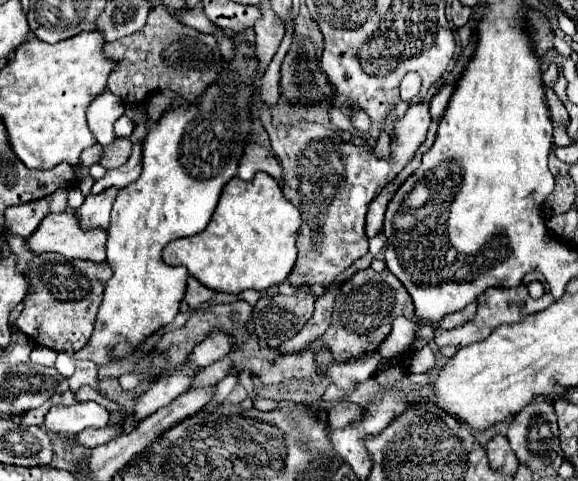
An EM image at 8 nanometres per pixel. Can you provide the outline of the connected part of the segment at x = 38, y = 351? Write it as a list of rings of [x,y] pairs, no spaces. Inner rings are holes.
[[[35,345],[33,347],[33,363],[41,363],[41,365],[47,365],[47,367],[53,367],[55,365],[55,357],[57,357],[57,353],[53,349],[47,349],[43,345]]]

